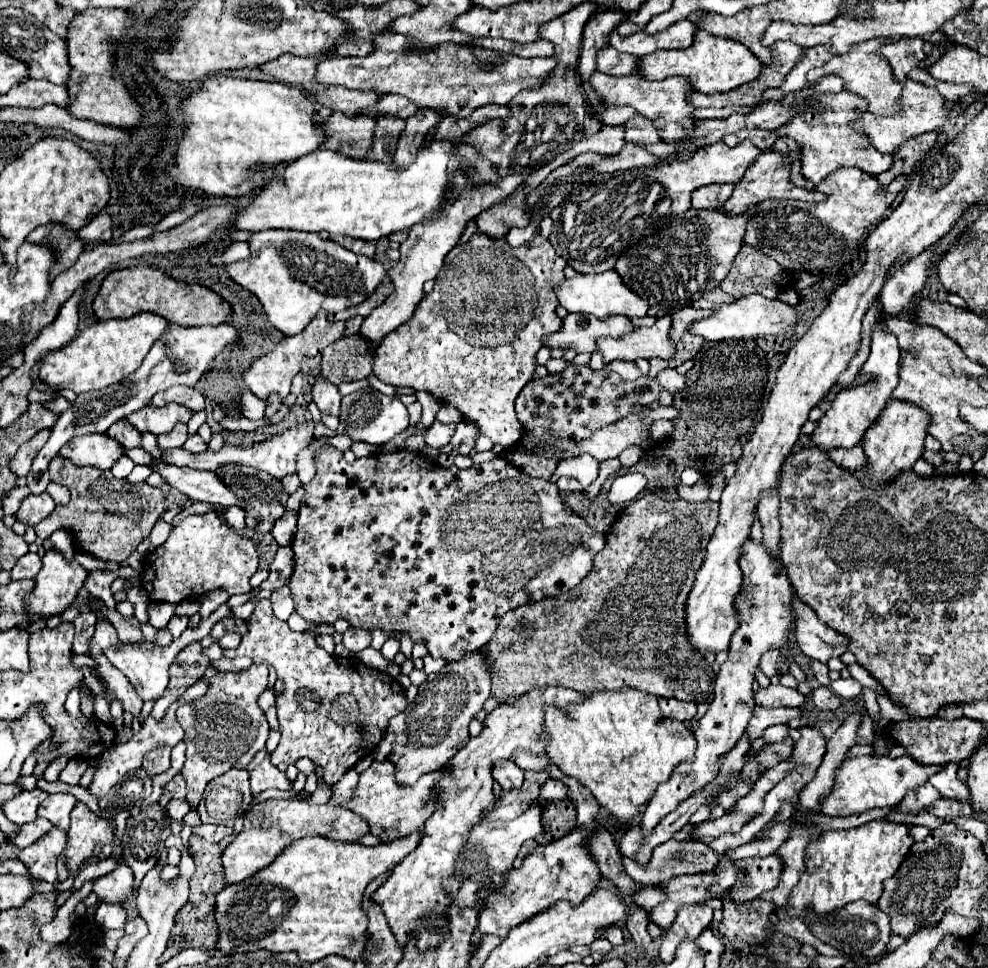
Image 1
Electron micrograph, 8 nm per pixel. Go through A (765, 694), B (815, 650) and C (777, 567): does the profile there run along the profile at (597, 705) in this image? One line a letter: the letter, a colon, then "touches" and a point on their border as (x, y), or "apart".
A: apart
B: apart
C: touches (671, 774)

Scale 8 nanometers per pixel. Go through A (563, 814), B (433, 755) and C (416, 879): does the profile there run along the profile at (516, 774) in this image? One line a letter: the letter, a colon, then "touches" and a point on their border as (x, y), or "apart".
A: apart
B: apart
C: touches (495, 764)

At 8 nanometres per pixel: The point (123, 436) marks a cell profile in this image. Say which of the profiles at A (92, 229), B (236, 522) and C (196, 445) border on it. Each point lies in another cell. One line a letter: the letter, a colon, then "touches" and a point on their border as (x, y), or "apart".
A: apart
B: apart
C: apart

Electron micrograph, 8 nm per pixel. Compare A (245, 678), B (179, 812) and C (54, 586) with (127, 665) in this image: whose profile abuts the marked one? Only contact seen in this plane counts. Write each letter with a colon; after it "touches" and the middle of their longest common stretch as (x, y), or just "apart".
A: apart
B: apart
C: apart

